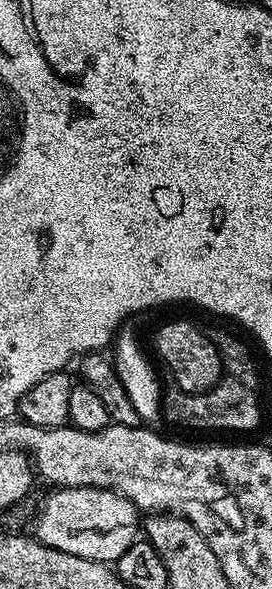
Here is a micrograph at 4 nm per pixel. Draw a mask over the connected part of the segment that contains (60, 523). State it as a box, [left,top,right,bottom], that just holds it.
[32,487,140,565]

